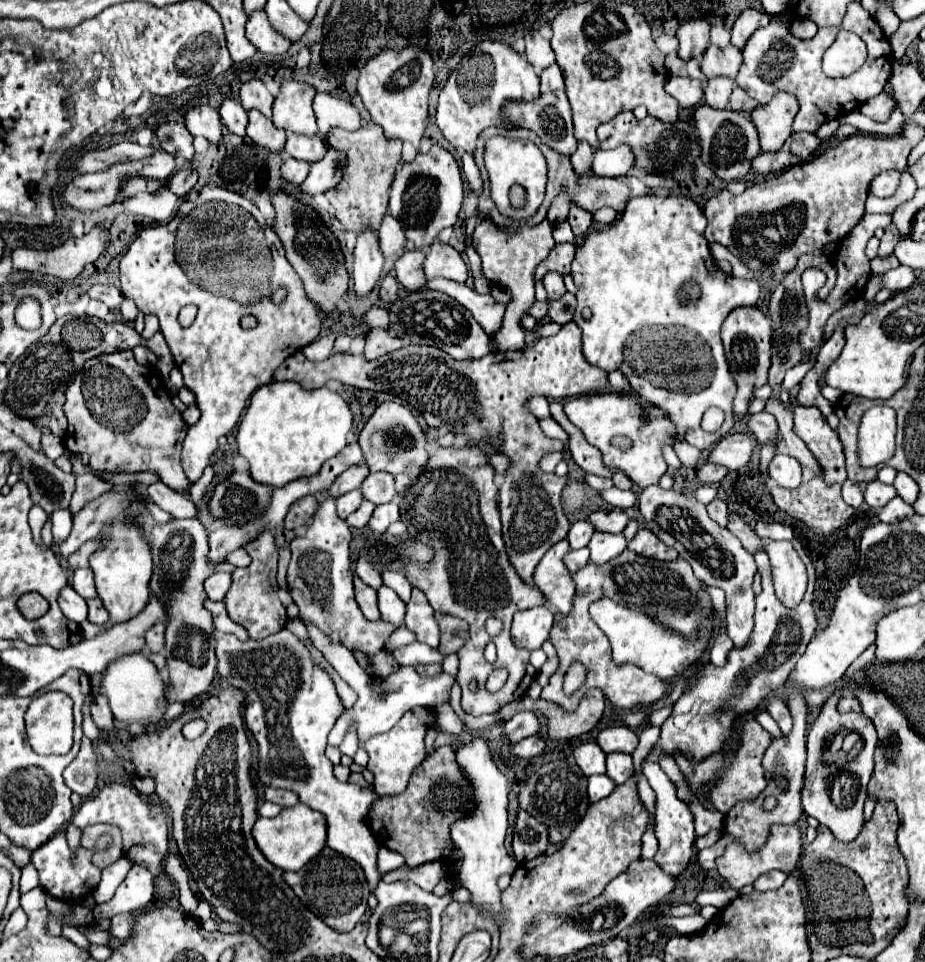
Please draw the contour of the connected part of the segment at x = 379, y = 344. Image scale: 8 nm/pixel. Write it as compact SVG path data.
M374 327L366 335L366 351L364 351L364 355L366 355L366 359L378 359L378 357L382 357L386 353L392 353L392 351L400 349L400 347L402 347L402 341L396 335L388 333L386 329Z

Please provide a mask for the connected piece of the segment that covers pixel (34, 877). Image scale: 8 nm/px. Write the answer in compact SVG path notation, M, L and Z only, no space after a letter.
M26 865L21 870L20 891L27 893L34 887L39 886L38 872L33 865Z

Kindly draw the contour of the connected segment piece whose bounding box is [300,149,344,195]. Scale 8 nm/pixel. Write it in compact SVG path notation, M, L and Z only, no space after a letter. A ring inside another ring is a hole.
M330 149L322 161L310 165L310 173L300 185L300 191L306 195L318 195L334 189L340 181L340 167L344 167L344 153L336 153L336 149Z

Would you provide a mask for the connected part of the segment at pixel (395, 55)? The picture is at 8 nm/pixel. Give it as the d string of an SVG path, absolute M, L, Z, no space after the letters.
M406 47L402 51L384 49L380 55L372 57L358 77L358 95L368 109L372 121L384 129L388 139L410 141L418 147L428 119L428 95L434 83L432 57L416 47Z

